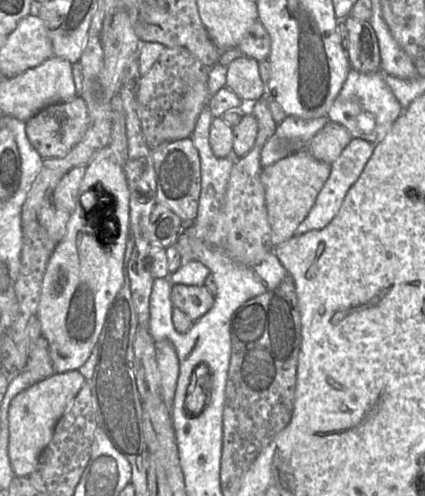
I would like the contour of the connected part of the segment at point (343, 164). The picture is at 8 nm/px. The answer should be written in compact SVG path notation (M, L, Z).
M352 138L350 140L349 144L343 149L339 157L331 164L328 179L317 195L315 203L308 215L295 230L295 235L304 234L311 230L320 230L332 221L339 212L345 195L359 178L365 165L373 154L374 149L375 144L369 143L362 138Z

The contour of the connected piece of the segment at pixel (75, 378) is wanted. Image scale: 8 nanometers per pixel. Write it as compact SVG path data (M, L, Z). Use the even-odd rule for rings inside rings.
M78 370L54 373L18 393L8 409L8 456L15 476L29 477L38 457L50 442L55 425L71 405L86 379Z

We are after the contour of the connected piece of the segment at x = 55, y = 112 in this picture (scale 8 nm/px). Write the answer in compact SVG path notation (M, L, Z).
M74 97L66 102L50 104L26 122L26 135L42 159L65 156L83 138L89 123L84 99Z

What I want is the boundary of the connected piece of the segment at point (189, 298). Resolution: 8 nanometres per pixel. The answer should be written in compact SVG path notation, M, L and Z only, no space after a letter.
M173 284L170 298L173 307L183 311L193 322L199 320L214 304L214 297L204 285Z

